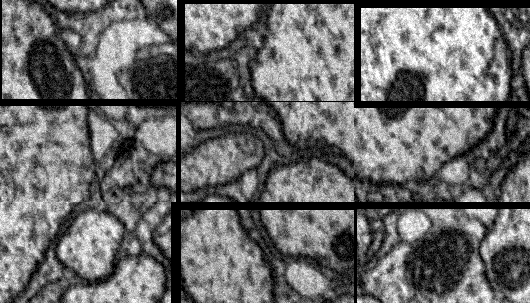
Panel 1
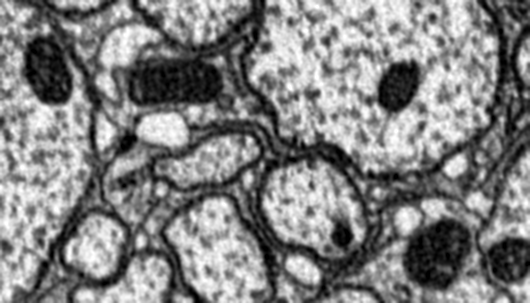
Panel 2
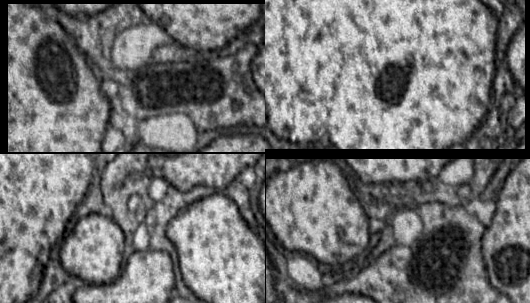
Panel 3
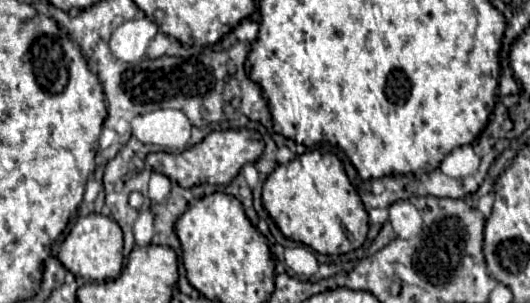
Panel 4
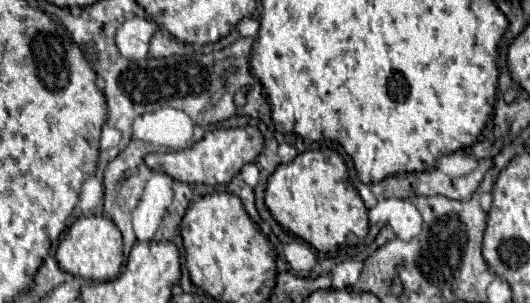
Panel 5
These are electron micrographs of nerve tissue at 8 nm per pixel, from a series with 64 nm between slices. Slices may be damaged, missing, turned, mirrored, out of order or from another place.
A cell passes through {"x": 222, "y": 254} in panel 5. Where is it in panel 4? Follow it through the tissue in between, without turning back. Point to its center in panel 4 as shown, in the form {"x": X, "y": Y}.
{"x": 226, "y": 259}

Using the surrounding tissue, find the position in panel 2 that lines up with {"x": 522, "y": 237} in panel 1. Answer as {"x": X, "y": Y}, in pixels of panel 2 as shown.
{"x": 519, "y": 231}

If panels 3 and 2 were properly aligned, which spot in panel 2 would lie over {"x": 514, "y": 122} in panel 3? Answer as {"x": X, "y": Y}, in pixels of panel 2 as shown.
{"x": 520, "y": 125}

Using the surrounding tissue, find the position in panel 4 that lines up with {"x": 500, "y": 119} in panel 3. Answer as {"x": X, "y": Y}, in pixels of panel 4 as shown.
{"x": 506, "y": 122}

